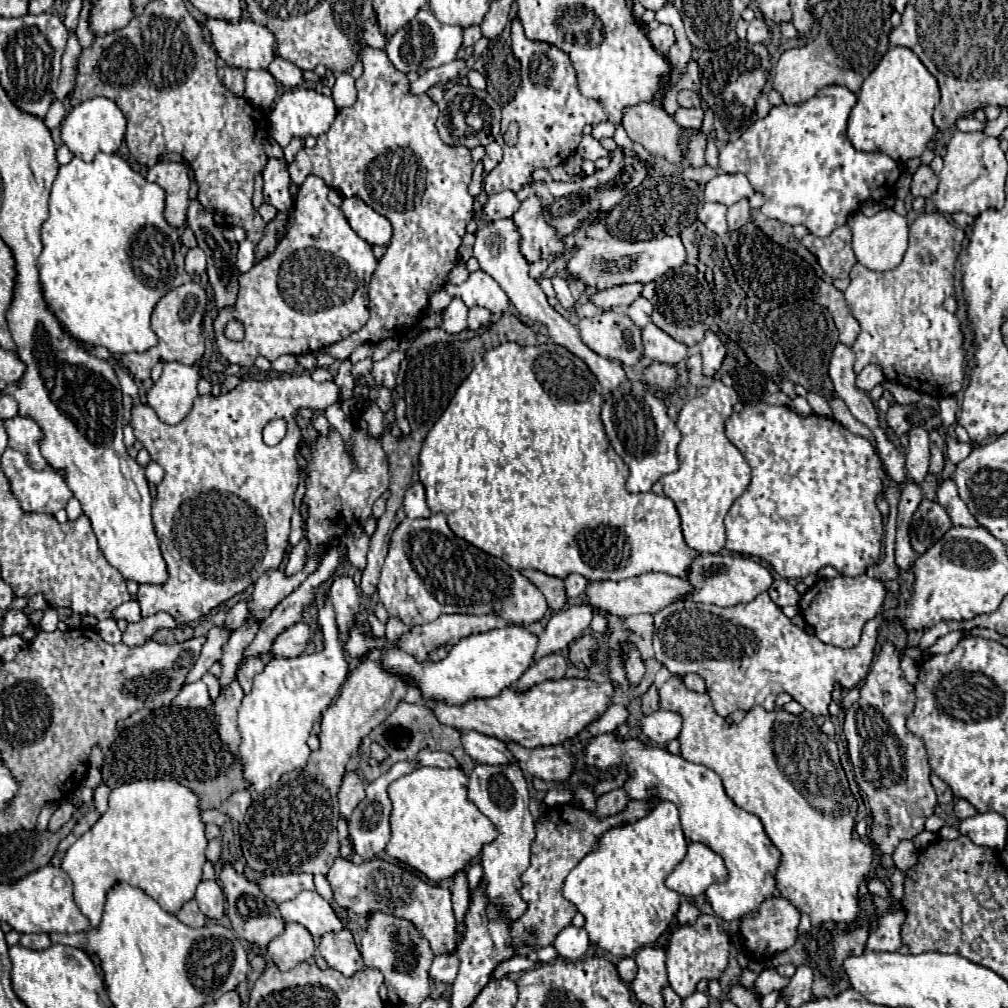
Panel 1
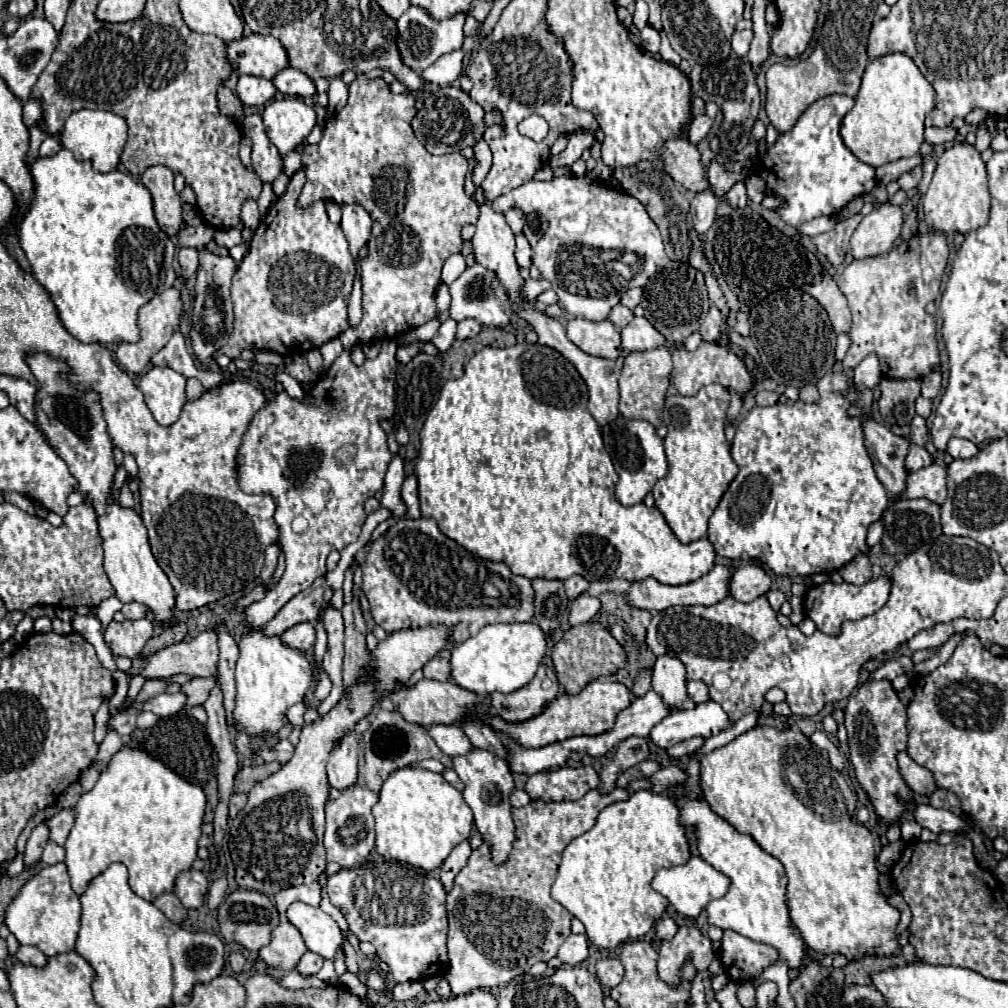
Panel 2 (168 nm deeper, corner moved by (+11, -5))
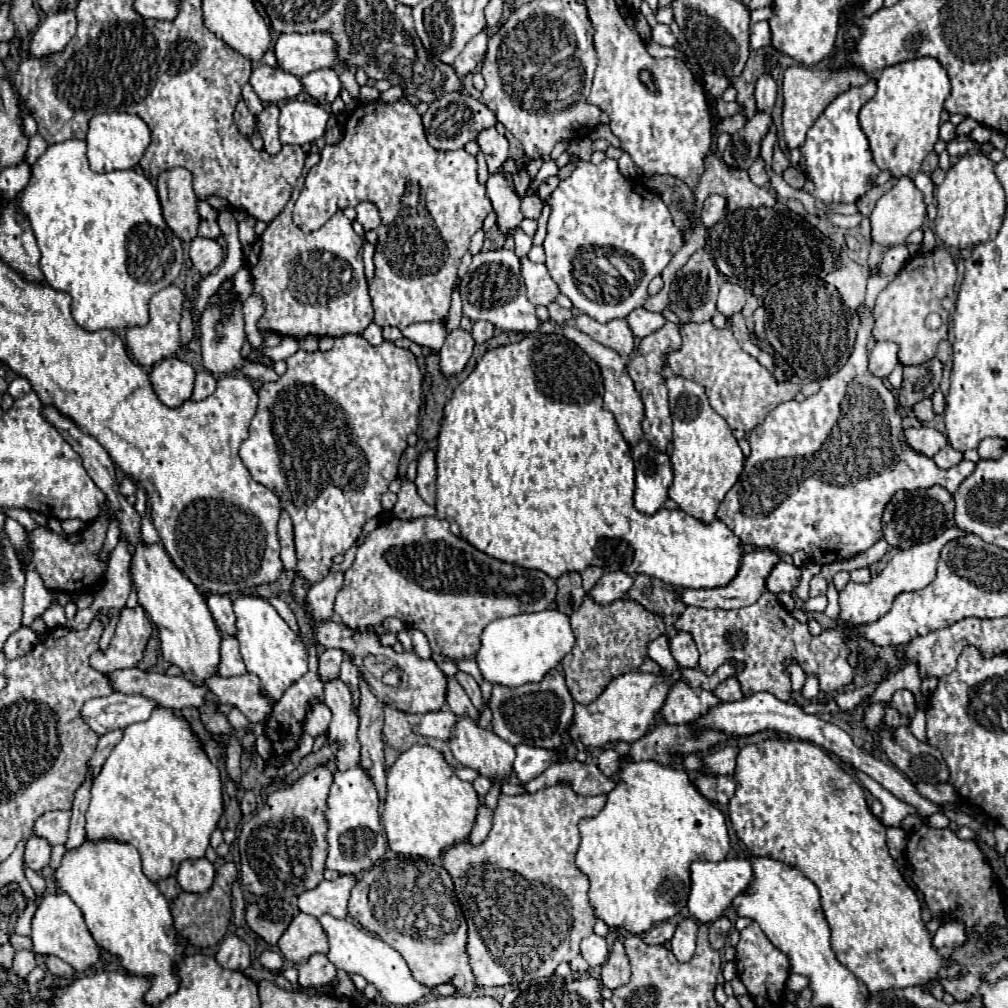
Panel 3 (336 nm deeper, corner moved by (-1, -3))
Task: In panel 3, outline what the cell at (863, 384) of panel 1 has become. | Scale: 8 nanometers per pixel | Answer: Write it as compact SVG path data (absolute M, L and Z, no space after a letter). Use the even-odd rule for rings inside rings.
M881 341L881 343L875 343L873 351L869 353L869 371L875 375L875 377L887 377L895 365L899 363L897 361L897 345L895 343L889 343L889 341Z

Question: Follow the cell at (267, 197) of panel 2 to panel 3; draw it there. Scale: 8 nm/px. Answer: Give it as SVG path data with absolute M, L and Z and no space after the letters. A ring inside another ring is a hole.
M287 101L281 107L279 129L281 143L305 145L313 143L325 133L329 113L311 101Z

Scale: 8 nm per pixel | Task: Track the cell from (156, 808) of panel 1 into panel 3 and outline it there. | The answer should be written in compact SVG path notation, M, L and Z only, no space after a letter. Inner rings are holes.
M157 707L147 721L129 725L123 729L123 739L111 751L99 777L91 787L91 803L85 813L87 817L87 839L89 841L119 841L133 845L143 861L143 873L159 883L161 879L175 877L177 869L187 859L201 859L209 847L209 837L215 831L215 823L223 813L221 801L221 779L219 769L201 751L197 737L189 723L173 709Z

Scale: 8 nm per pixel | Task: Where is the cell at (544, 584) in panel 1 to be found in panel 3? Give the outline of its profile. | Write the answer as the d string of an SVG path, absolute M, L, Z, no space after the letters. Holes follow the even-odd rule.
M565 573L557 581L557 597L555 597L555 609L571 615L577 611L583 603L585 591L581 587L581 575L579 573Z

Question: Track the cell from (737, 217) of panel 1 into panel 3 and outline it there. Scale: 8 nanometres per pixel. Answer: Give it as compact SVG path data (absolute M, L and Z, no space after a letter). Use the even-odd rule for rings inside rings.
M757 159L757 161L749 167L749 177L751 177L751 181L753 181L757 187L767 187L769 179L767 179L767 175L765 175L765 167L763 167L763 161L761 161L761 159Z

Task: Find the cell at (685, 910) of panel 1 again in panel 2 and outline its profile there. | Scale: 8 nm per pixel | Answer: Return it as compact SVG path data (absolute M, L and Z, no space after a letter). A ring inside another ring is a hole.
M665 917L665 919L659 919L655 923L655 939L657 941L665 941L665 939L673 939L673 935L677 933L677 925L671 917Z

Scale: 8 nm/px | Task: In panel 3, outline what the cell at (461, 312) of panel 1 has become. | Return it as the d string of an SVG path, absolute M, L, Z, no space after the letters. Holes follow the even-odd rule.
M453 329L441 351L439 351L439 357L441 357L441 373L443 375L455 375L459 371L463 371L463 367L467 365L471 353L473 353L473 337L469 331L465 329Z

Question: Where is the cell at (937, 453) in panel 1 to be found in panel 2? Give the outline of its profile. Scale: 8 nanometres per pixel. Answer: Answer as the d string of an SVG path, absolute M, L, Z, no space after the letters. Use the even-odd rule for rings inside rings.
M915 415L913 417L913 421L911 421L911 433L909 433L909 439L915 443L915 445L925 445L925 441L927 441L927 425L925 425L925 419L923 417L919 417L919 415Z

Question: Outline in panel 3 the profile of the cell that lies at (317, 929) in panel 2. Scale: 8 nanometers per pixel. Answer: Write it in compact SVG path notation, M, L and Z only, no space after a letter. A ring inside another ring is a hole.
M323 913L319 917L319 923L329 939L329 953L327 953L329 961L337 969L355 971L355 973L363 975L369 983L373 983L377 987L377 991L385 997L385 1001L389 1001L393 1005L413 1005L433 993L429 987L417 983L409 975L409 967L407 967L405 959L393 947L389 947L381 939L375 939L367 931L359 929L351 919L337 919L329 913Z

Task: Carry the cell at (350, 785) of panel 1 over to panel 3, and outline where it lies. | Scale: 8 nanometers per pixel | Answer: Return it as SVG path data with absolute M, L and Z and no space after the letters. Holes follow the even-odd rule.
M341 679L325 683L325 705L333 717L327 729L331 743L339 745L335 753L337 771L359 767L361 745L359 745L359 707L355 705L347 685Z

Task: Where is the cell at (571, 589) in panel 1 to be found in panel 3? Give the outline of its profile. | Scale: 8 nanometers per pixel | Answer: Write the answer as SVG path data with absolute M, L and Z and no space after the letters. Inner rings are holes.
M587 567L587 569L581 573L581 577L583 577L583 589L585 589L585 591L591 591L593 585L599 581L601 575L603 575L603 571L601 571L599 567Z

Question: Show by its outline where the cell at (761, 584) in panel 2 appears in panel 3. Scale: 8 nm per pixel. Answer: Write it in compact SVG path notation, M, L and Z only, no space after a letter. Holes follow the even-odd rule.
M777 563L767 577L767 591L771 593L791 593L799 583L801 569L789 563Z

